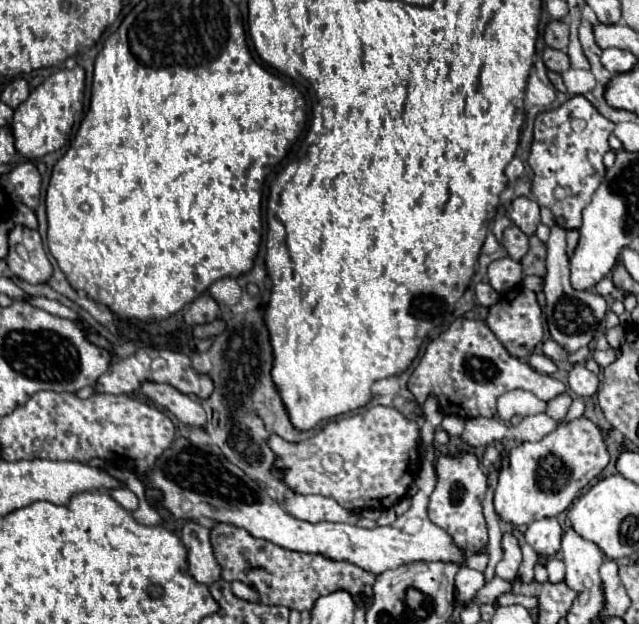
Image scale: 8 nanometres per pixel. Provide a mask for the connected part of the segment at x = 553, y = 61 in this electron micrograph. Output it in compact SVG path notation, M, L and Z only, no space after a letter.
M546 47L544 49L544 65L548 71L556 71L556 73L564 73L570 69L570 61L568 61L568 55L562 53L562 51L556 51L556 49L550 49Z

